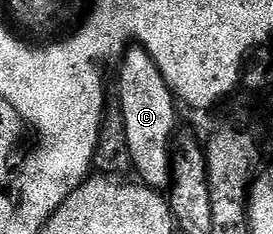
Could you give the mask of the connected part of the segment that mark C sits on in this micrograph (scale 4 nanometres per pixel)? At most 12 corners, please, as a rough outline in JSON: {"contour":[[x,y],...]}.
{"contour":[[143,47],[117,64],[133,170],[170,185],[179,104]]}

